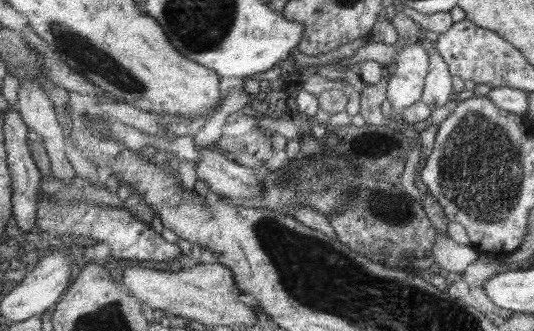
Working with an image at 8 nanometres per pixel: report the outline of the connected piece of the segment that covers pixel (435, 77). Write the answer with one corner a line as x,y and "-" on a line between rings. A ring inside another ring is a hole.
434,42
426,51
429,59
428,77
420,100
430,105
431,110
444,106
453,95
452,78
447,64
442,60

